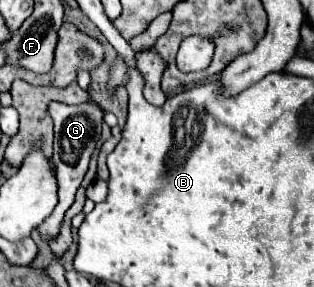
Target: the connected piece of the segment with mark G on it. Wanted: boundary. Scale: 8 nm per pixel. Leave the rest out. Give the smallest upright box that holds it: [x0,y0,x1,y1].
[39,101,101,241]

